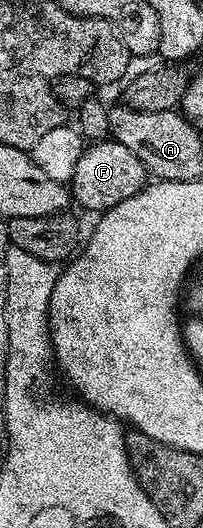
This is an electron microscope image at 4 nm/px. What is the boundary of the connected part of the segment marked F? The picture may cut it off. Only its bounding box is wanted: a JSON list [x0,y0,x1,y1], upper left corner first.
[72,138,148,214]

